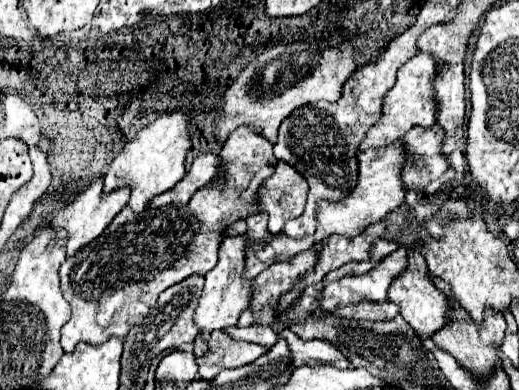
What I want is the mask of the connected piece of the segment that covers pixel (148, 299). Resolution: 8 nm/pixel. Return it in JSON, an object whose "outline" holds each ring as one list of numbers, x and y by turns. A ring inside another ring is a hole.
{"outline":[[246,126,236,128,228,136,220,158,226,166,226,180,216,180,216,184,202,188,186,206,148,208,148,212,140,214,124,208,104,236,98,236,72,260,64,260,60,282,64,298,72,308,70,320,62,326,62,348,66,352,72,352,72,346,78,342,98,346,112,336,124,338,148,316,166,288,192,274,206,274,216,266,224,230,256,212,252,210,256,188,272,176,278,164,272,154,272,142,256,128]]}

